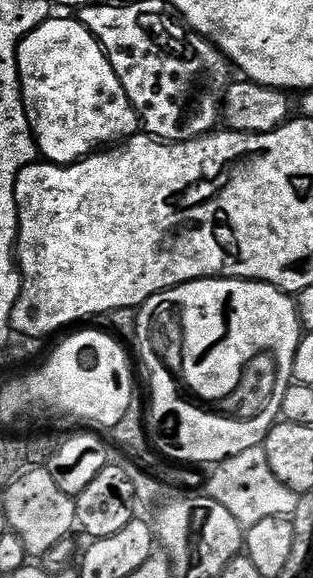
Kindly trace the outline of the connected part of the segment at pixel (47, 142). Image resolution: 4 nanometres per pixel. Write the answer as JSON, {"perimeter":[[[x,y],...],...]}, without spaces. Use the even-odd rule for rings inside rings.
{"perimeter":[[[51,16],[43,25],[36,26],[19,44],[17,71],[21,81],[21,99],[40,157],[54,166],[71,166],[90,154],[134,138],[142,129],[137,110],[105,55],[101,42],[76,17]]]}

